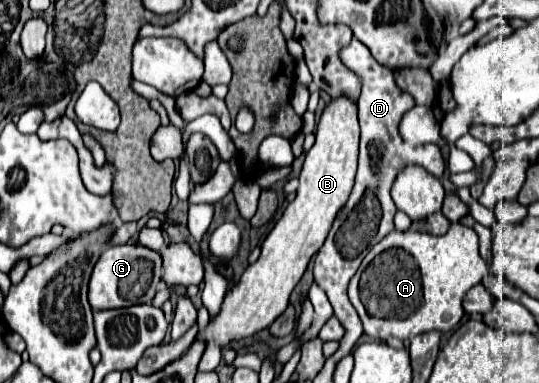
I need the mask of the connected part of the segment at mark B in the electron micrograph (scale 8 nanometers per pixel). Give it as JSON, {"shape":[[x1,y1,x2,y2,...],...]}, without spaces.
{"shape":[[339,97,325,107,317,133,315,145,305,157,299,189,295,199,287,205,281,219,261,245,261,257,247,267,239,283,225,297,219,315,205,329,205,339,225,347,233,339,243,339,269,327,289,305,289,295,301,281,311,257,321,249,337,213,347,203,357,171,359,153,359,123,357,107,347,99]]}

